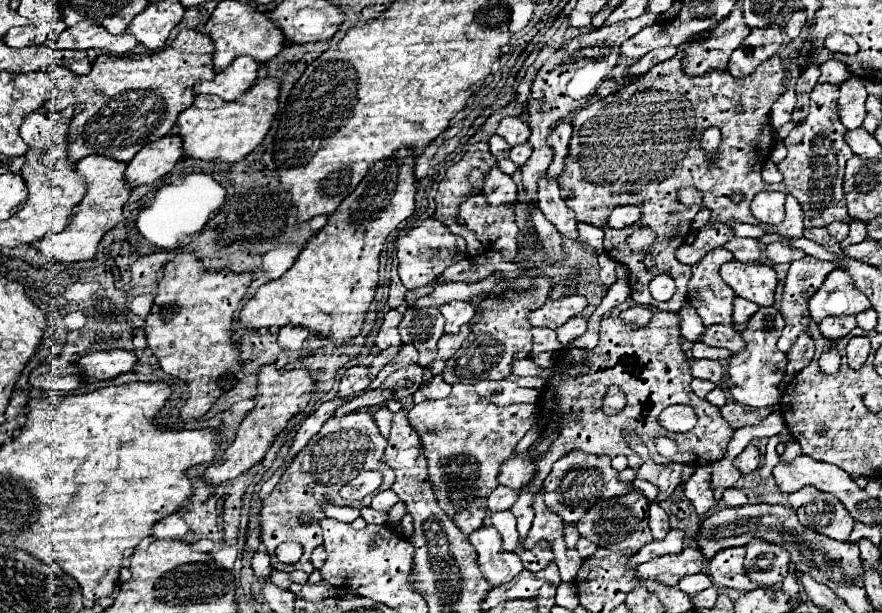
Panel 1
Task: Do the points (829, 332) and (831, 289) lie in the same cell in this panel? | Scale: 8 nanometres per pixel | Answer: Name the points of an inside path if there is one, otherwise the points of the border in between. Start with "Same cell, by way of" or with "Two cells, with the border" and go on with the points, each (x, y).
Two cells, with the border (819, 323), (826, 316), (856, 315)

